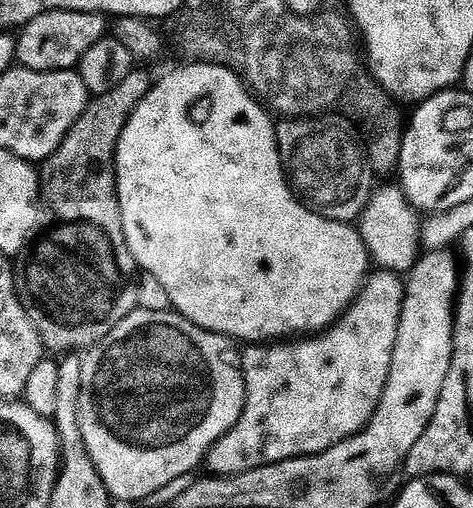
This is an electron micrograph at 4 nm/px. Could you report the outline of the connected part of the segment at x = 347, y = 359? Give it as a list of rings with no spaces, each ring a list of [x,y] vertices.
[[[382,267],[376,269],[376,273],[375,270],[368,272],[350,307],[327,329],[298,339],[242,346],[243,354],[237,357],[237,364],[243,372],[245,403],[237,423],[209,447],[205,465],[211,468],[208,470],[212,474],[240,473],[266,461],[320,453],[325,447],[333,447],[333,443],[351,437],[371,420],[389,375],[393,339],[397,339],[397,319],[405,292],[404,278],[398,272]]]

